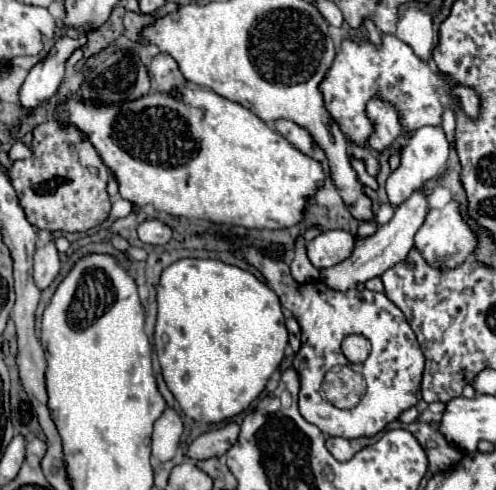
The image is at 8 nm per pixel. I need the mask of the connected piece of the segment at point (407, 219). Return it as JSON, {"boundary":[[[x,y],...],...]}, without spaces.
{"boundary":[[[423,189],[413,191],[411,197],[401,203],[399,207],[395,207],[395,215],[387,225],[381,225],[371,237],[357,237],[355,241],[355,249],[351,253],[351,257],[347,257],[345,261],[341,261],[339,265],[333,265],[329,269],[321,271],[323,281],[335,289],[335,291],[347,291],[359,283],[365,283],[373,277],[381,277],[387,269],[391,269],[393,265],[397,265],[399,261],[403,261],[407,257],[407,253],[413,249],[413,237],[417,233],[417,229],[423,225],[423,219],[427,217],[427,193]]]}

